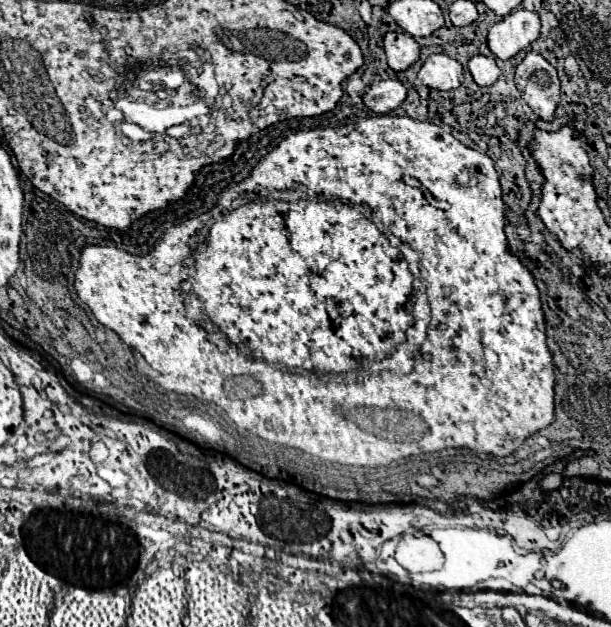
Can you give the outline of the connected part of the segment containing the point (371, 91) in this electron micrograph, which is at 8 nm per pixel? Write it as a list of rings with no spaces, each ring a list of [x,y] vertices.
[[[386,79],[372,83],[364,93],[364,105],[374,113],[392,113],[404,103],[408,89],[398,79]]]

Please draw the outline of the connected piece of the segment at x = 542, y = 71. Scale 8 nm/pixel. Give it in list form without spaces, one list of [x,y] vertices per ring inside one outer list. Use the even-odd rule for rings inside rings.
[[[528,51],[516,65],[516,87],[536,115],[544,121],[554,119],[554,109],[560,101],[560,79],[540,53]]]

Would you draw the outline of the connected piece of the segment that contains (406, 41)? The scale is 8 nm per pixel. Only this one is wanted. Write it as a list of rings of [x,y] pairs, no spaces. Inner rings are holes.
[[[386,33],[384,35],[384,51],[388,65],[394,71],[406,71],[420,57],[418,41],[408,33]]]

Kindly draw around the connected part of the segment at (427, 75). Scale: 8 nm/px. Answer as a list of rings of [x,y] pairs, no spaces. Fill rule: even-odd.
[[[436,53],[424,61],[418,77],[430,89],[448,91],[448,89],[460,87],[460,83],[464,81],[462,71],[464,71],[464,67],[456,59],[442,55],[442,53]]]

